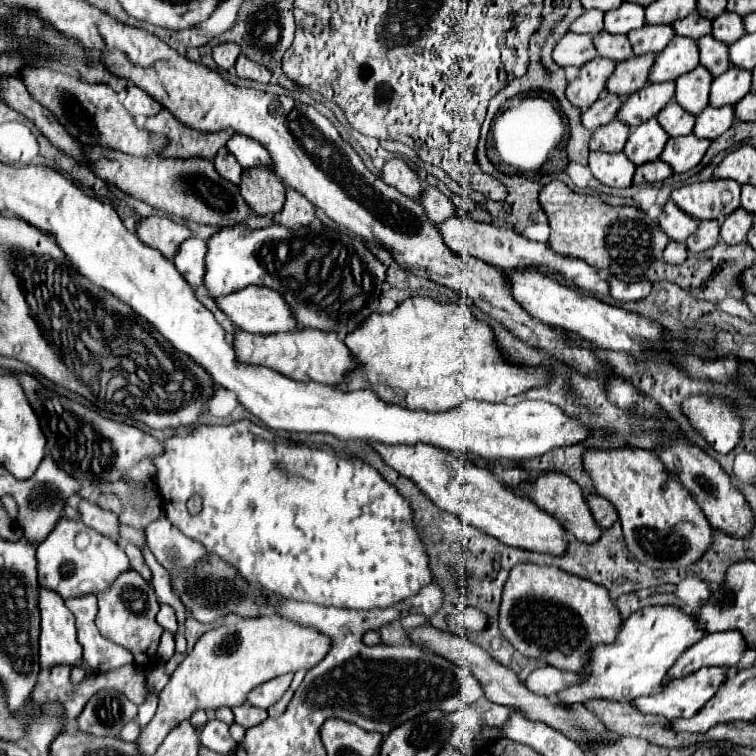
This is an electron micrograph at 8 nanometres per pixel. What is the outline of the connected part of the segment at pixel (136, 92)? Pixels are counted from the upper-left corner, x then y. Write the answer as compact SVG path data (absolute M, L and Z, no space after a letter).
M137 85L127 87L127 97L125 97L125 109L133 115L133 117L151 117L159 113L159 103L155 99L149 99L149 95L145 95L145 91L141 91Z

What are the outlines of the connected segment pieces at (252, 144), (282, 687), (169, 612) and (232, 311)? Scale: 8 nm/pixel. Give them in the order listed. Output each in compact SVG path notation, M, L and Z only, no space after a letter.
M233 135L229 139L227 149L235 155L235 159L239 161L239 165L243 169L251 169L251 167L261 167L261 165L271 165L271 157L267 153L265 147L261 147L255 139L249 139L245 135Z
M279 675L277 679L271 679L271 681L259 685L257 689L253 689L249 693L247 703L255 705L255 707L263 707L263 709L275 705L281 699L281 695L289 689L291 679L293 679L293 675Z
M161 603L161 609L159 609L159 613L157 613L157 623L159 623L163 629L175 633L177 627L179 627L179 623L177 623L177 615L175 615L175 609L173 609L171 605Z
M245 287L241 291L229 293L225 297L217 297L217 305L229 315L235 327L249 331L249 333L283 333L293 331L299 327L289 303L285 303L285 297L279 291L269 291L267 287Z

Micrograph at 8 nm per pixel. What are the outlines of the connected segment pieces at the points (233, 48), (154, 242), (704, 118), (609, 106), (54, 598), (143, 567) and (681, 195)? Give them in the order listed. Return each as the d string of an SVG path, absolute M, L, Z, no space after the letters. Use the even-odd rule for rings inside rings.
M219 43L213 47L215 63L227 71L235 65L239 53L241 53L241 47L237 47L237 43Z
M145 217L137 223L137 237L149 245L159 249L167 259L173 259L179 245L191 235L191 231L179 223L173 223L167 217Z
M707 105L705 111L701 111L701 115L697 115L693 133L697 137L715 139L733 125L733 119L735 119L733 107L709 107Z
M605 93L603 97L599 97L583 115L581 115L581 123L589 129L595 131L597 127L609 123L611 119L615 119L617 111L621 107L621 97L619 95L609 95Z
M41 589L41 639L39 661L41 667L75 665L83 659L81 643L77 643L77 629L73 613L65 607L63 599L47 589Z
M127 543L124 547L124 551L129 558L131 567L135 569L146 581L150 581L152 573L144 561L141 550L132 543Z
M709 179L691 185L677 187L671 193L671 199L691 217L703 219L721 219L739 207L741 185L729 179Z

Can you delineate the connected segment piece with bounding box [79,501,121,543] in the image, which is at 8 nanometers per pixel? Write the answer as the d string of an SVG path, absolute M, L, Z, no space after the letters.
M87 501L81 503L79 511L81 511L81 521L83 521L85 525L89 525L89 527L93 527L95 531L99 531L99 533L111 537L113 541L121 543L121 535L117 535L121 523L119 523L119 517L117 517L117 515L113 515L111 511L105 511L105 509L101 509L101 507L89 505Z

